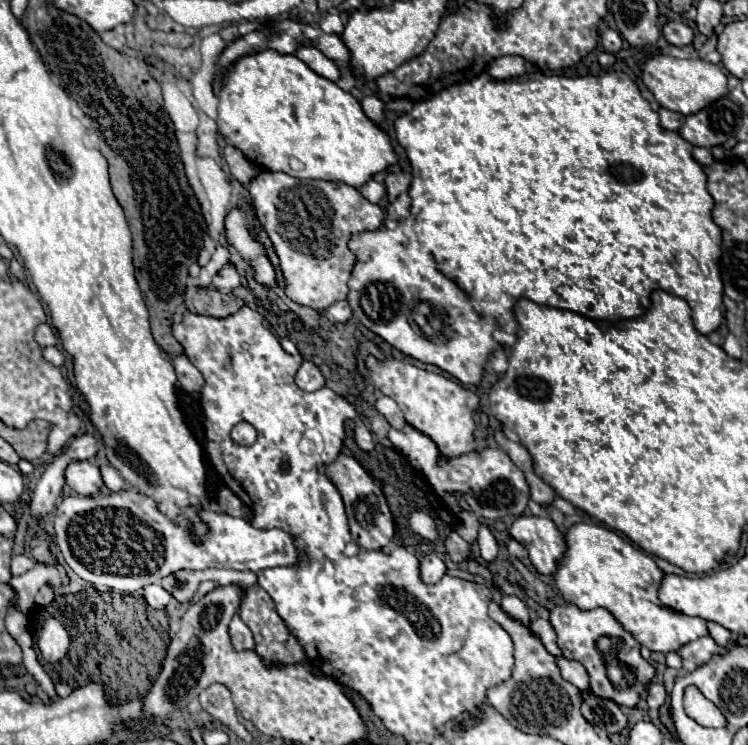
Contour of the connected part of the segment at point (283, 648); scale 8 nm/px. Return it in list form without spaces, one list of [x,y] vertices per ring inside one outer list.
[[[258,584],[248,586],[246,594],[242,598],[242,606],[240,606],[240,618],[242,622],[252,630],[254,640],[256,640],[256,652],[268,660],[268,662],[278,662],[278,664],[296,664],[296,662],[304,662],[306,654],[302,650],[302,646],[298,644],[298,640],[288,632],[284,620],[278,616],[272,598],[268,596],[266,590],[262,590]]]

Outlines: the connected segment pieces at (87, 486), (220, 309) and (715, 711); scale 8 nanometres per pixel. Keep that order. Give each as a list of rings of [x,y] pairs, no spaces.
[[[88,460],[68,464],[66,484],[70,490],[74,490],[76,494],[82,494],[82,496],[96,496],[104,486],[98,466],[90,464]]]
[[[188,288],[186,290],[186,308],[196,314],[208,314],[214,318],[226,318],[238,312],[244,306],[244,300],[234,294],[222,294],[208,288]]]
[[[696,686],[684,690],[684,708],[692,720],[704,727],[718,728],[727,724],[722,712]]]

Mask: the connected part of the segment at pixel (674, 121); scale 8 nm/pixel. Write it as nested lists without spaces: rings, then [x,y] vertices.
[[[660,108],[658,114],[660,114],[660,124],[662,124],[666,130],[678,130],[678,128],[684,124],[684,116],[678,114],[678,112]]]

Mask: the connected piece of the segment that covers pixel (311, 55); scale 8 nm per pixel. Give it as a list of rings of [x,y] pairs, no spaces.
[[[310,46],[308,48],[298,48],[296,56],[302,62],[306,62],[314,72],[318,72],[320,76],[324,76],[324,78],[328,78],[332,82],[336,82],[340,78],[340,70],[334,64],[334,60],[326,58],[322,52],[318,52],[318,48],[310,48]]]

